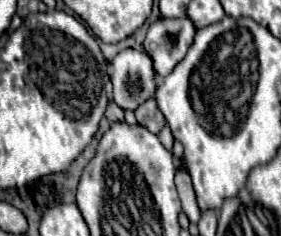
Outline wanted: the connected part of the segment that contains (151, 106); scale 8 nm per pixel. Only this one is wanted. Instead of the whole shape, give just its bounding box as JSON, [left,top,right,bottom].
[136,99,166,135]

